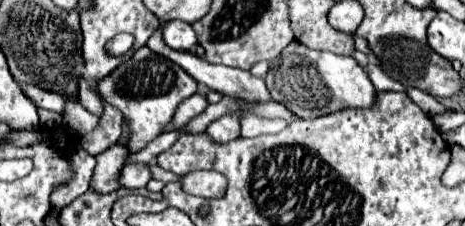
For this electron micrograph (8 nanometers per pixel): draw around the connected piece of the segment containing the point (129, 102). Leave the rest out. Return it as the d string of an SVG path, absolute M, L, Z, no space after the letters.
M147 47L137 49L129 61L119 65L115 71L111 71L97 83L97 93L103 97L103 101L119 109L129 125L129 153L137 153L147 147L147 143L157 139L161 131L171 123L177 105L183 99L191 97L195 91L197 81L193 77L189 77L179 65L171 63L161 55L155 55Z

